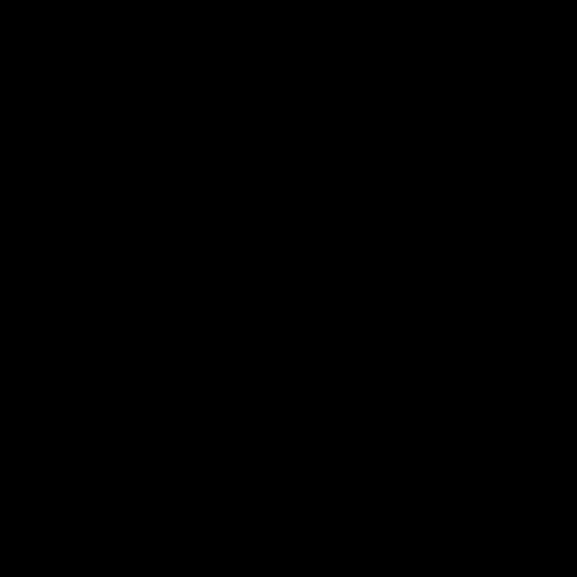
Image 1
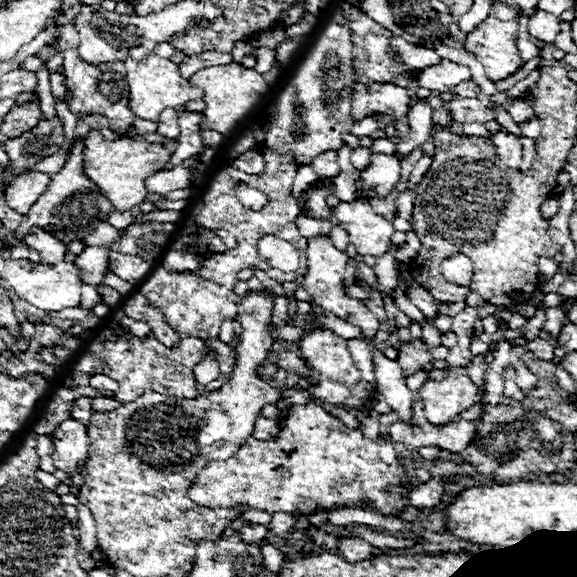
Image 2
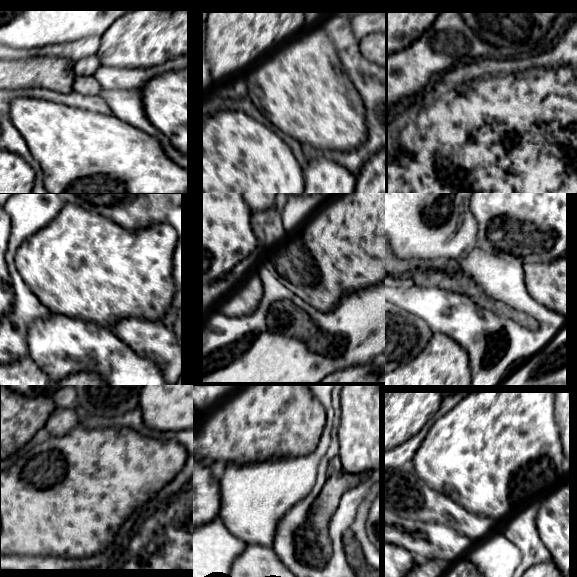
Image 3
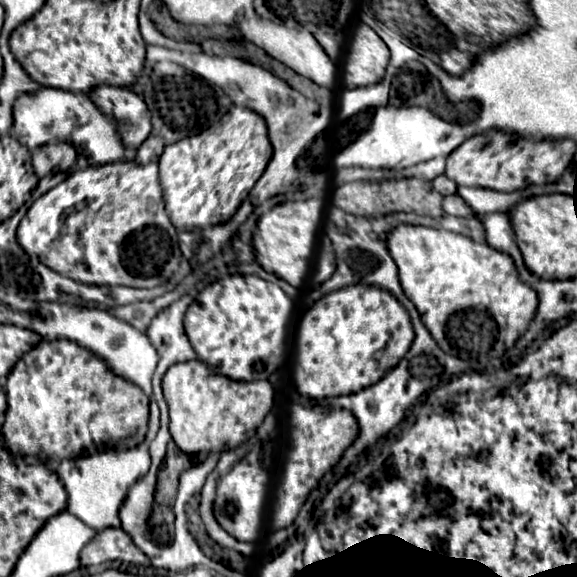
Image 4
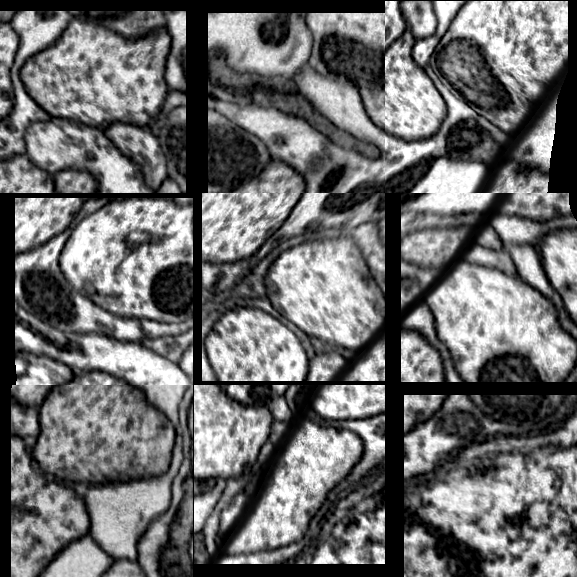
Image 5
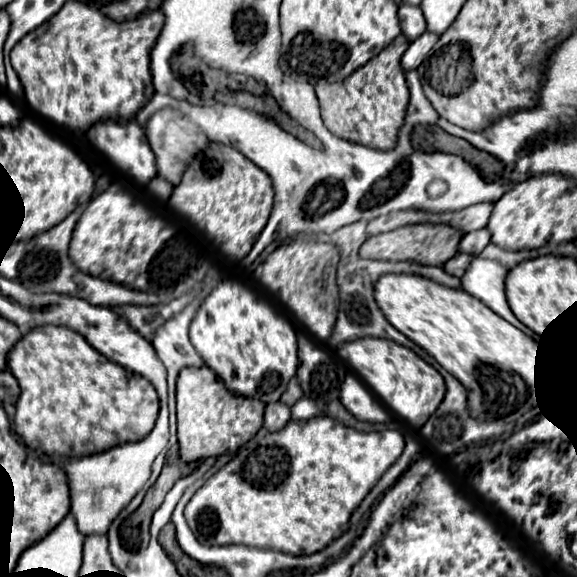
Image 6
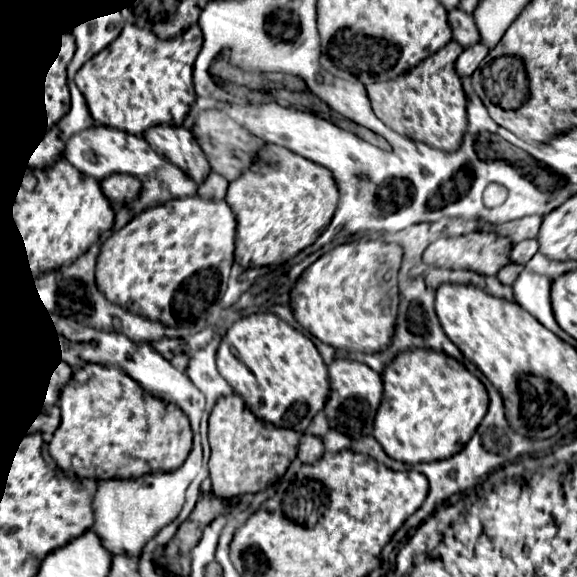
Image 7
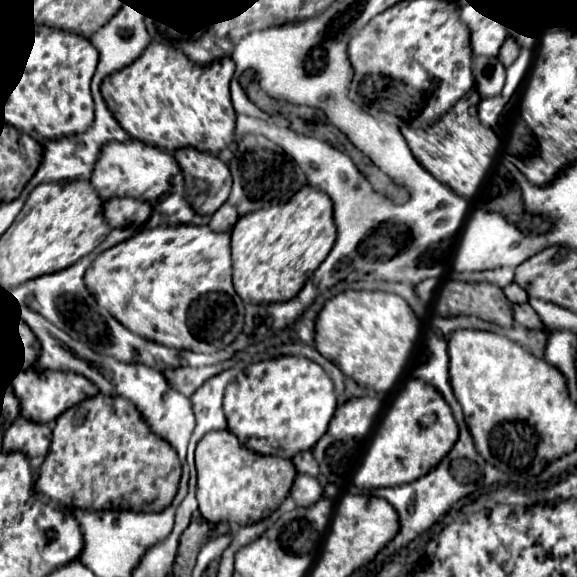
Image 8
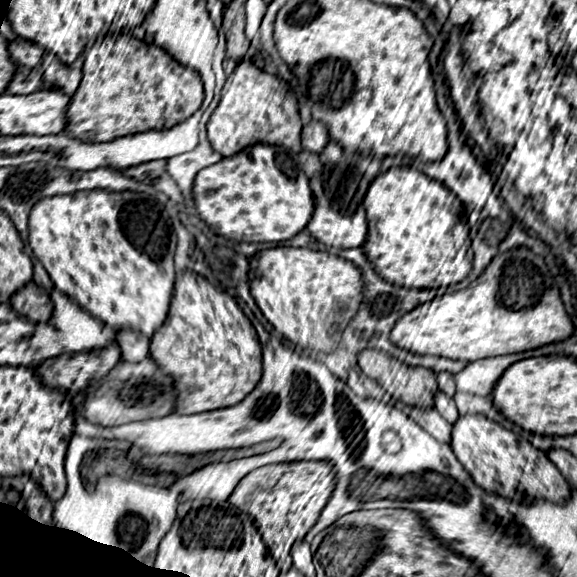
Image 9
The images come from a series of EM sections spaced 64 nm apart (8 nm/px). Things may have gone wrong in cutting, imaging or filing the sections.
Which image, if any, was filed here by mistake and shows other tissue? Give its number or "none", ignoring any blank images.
2

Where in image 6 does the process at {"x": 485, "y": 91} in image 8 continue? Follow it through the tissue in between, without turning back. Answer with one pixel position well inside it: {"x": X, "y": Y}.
{"x": 412, "y": 24}

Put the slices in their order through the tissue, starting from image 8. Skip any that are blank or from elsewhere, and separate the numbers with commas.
8, 4, 5, 3, 9, 7, 6

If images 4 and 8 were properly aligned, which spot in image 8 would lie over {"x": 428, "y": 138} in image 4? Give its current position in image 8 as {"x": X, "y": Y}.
{"x": 501, "y": 243}

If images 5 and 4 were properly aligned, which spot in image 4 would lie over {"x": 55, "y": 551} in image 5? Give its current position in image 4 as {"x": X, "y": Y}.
{"x": 34, "y": 529}

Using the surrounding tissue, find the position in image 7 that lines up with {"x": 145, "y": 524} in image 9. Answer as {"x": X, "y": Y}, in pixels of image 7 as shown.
{"x": 294, "y": 37}

